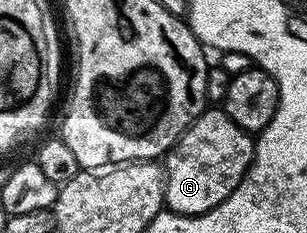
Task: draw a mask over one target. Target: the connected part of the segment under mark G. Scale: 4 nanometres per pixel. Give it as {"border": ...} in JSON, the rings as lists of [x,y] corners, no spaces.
{"border":[[[205,108],[163,158],[165,206],[184,217],[197,217],[199,213],[218,207],[218,203],[242,183],[254,154],[256,142],[253,134],[238,127],[223,108]]]}

